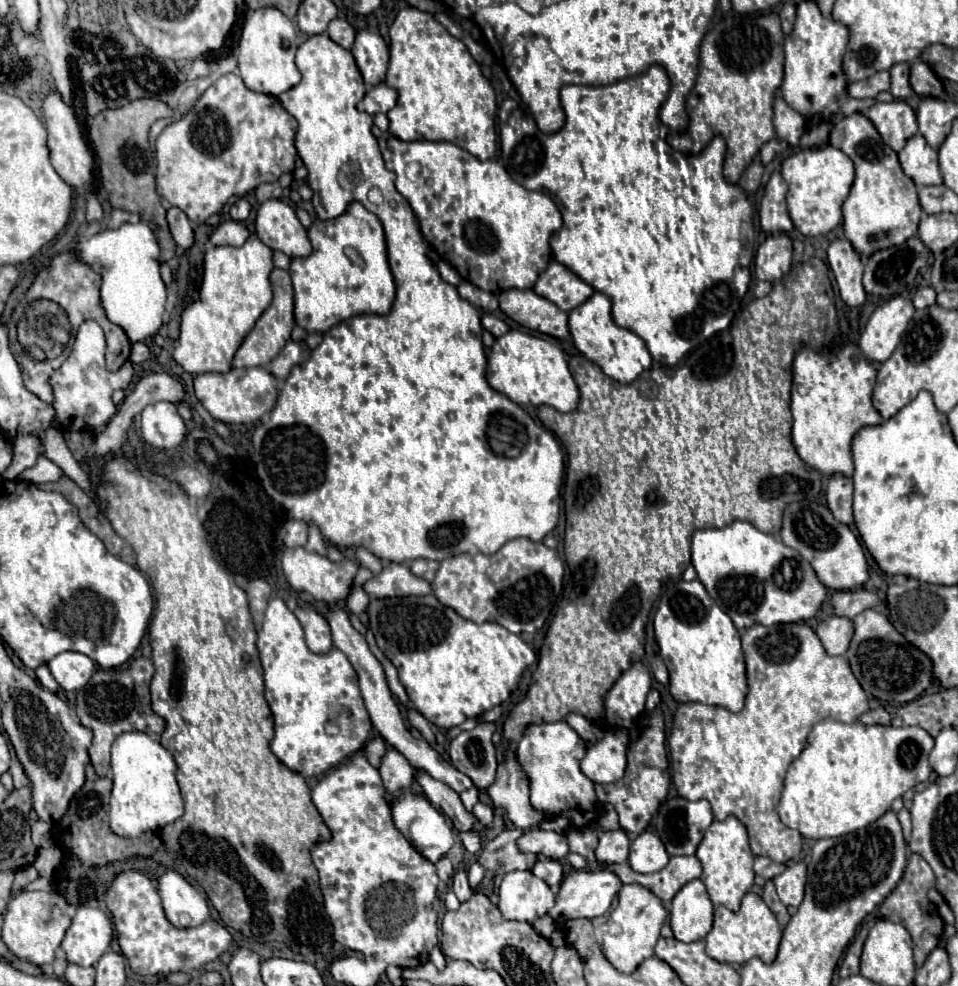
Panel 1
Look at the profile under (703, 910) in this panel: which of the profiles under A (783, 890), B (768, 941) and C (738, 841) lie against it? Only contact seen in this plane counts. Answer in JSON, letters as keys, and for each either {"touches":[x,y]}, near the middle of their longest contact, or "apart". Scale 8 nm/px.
{"A":"apart","B":{"touches":[712,923]},"C":{"touches":[707,892]}}

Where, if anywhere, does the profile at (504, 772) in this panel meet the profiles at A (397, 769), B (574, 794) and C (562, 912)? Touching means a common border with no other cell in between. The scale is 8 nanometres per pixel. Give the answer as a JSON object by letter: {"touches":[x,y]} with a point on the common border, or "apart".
{"A":"apart","B":{"touches":[529,784]},"C":"apart"}

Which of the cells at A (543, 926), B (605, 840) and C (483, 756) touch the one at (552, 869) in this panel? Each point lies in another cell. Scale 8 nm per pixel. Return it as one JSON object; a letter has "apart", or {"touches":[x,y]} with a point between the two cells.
{"A":"apart","B":"apart","C":"apart"}

